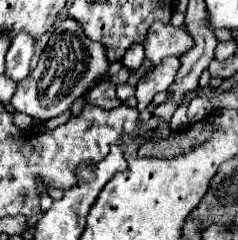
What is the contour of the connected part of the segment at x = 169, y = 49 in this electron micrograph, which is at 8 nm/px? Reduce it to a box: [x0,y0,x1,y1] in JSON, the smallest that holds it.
[144,22,192,66]

